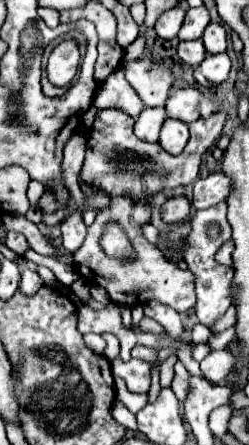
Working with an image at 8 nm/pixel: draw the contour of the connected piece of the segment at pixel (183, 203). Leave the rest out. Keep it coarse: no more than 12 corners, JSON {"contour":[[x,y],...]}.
{"contour":[[186,196],[170,198],[162,206],[166,224],[180,224],[188,218],[192,204]]}

